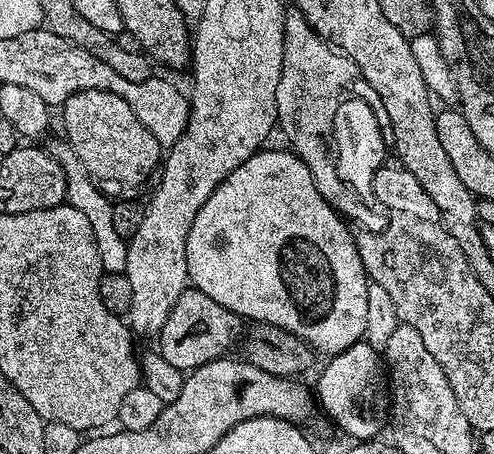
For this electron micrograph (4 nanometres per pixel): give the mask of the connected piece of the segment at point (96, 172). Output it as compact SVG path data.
M88 89L68 97L61 104L60 111L62 127L66 130L65 142L76 153L87 177L104 195L109 195L114 201L128 199L137 196L137 191L146 182L151 182L150 174L159 170L164 148L152 133L148 133L148 129L144 129L144 125L140 125L128 101L116 97L116 93Z

